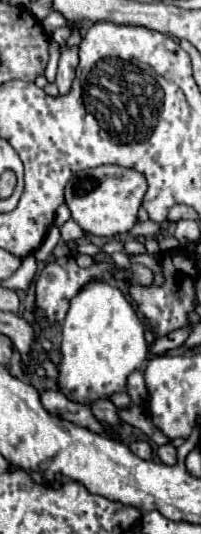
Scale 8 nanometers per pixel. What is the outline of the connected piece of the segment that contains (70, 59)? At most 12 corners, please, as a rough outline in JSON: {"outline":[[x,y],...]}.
{"outline":[[78,46],[60,54],[56,84],[60,94],[70,90],[78,66]]}

